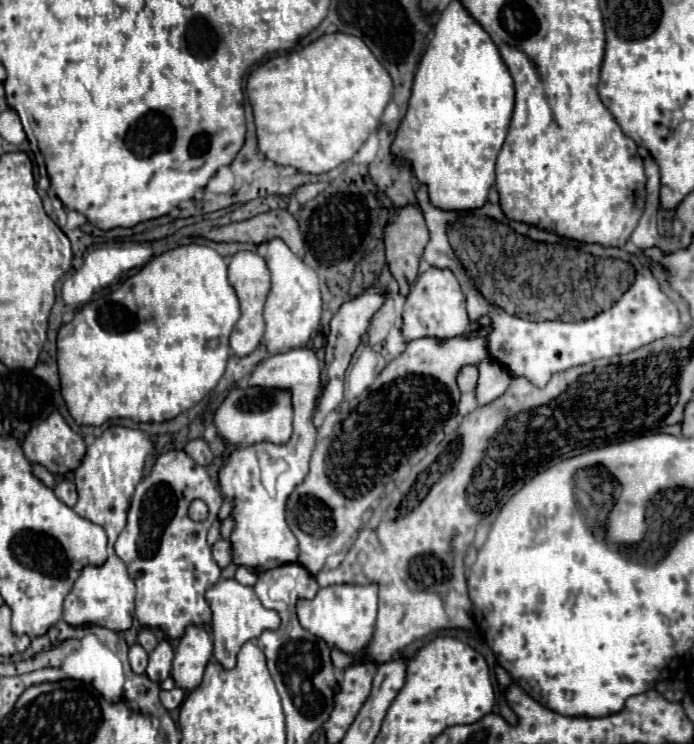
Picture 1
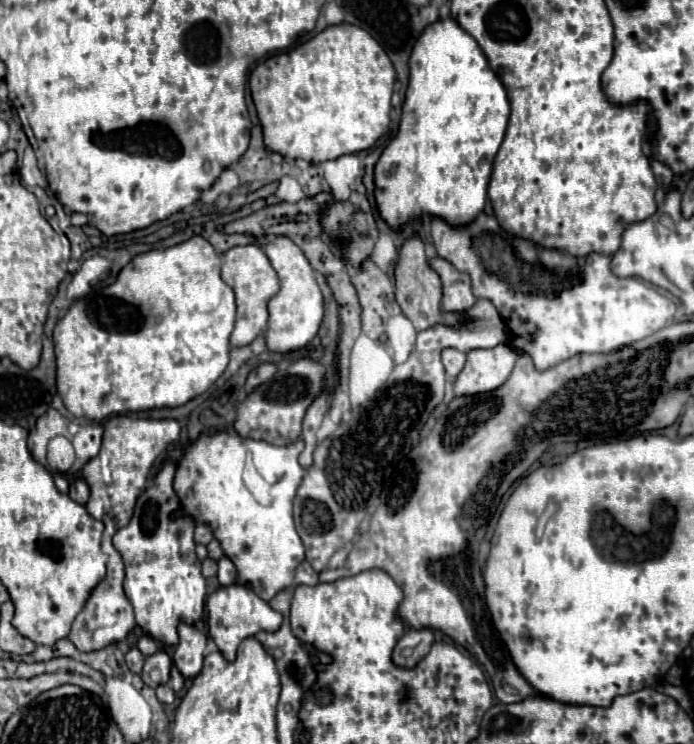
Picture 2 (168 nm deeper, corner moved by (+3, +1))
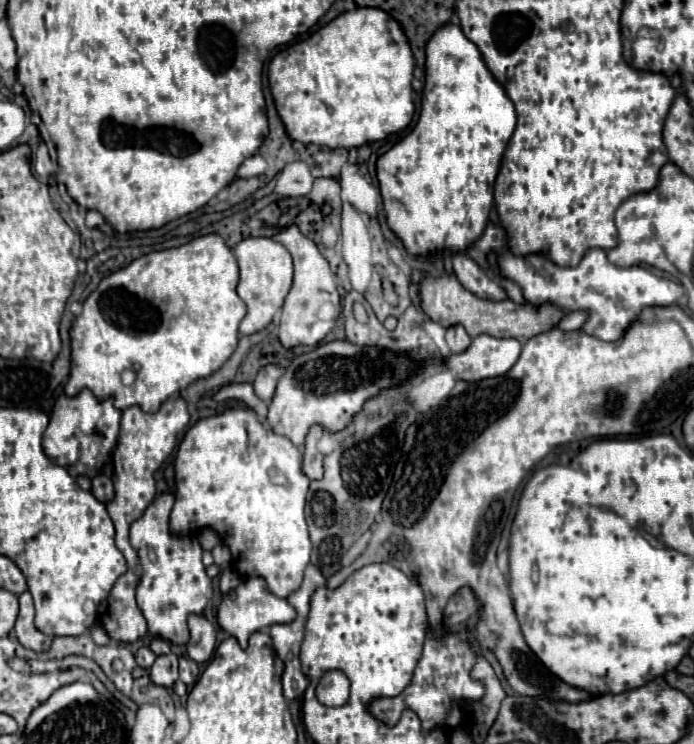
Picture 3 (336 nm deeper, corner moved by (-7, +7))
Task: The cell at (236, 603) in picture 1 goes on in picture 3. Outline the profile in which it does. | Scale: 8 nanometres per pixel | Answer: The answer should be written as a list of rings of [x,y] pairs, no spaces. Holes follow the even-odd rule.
[[[261,577],[247,579],[239,587],[235,587],[233,591],[229,591],[223,597],[223,601],[219,605],[219,611],[217,611],[219,625],[229,635],[233,635],[243,649],[247,647],[247,641],[249,641],[249,635],[251,633],[261,631],[261,629],[267,629],[267,627],[277,625],[277,623],[291,623],[293,619],[295,619],[295,609],[285,599],[275,597],[275,593],[271,593],[267,589],[267,583]]]

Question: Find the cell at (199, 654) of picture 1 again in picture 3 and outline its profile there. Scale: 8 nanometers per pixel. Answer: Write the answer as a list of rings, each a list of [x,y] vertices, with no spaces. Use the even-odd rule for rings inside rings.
[[[191,615],[187,619],[189,623],[189,631],[191,631],[191,639],[187,643],[187,653],[193,661],[197,663],[205,663],[213,657],[215,653],[215,627],[203,617],[203,615]]]

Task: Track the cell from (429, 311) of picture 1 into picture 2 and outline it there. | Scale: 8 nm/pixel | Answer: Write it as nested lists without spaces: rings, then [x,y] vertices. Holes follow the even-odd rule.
[[[435,257],[429,261],[433,271],[441,277],[443,283],[443,299],[441,299],[441,309],[443,311],[467,311],[473,307],[477,301],[471,293],[471,279],[467,273],[459,273],[449,261]]]

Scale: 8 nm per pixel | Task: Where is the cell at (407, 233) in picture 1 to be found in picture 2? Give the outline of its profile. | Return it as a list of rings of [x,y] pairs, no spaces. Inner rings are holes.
[[[413,235],[411,239],[407,239],[399,249],[399,257],[397,257],[397,265],[395,265],[395,299],[401,307],[401,311],[415,325],[417,331],[423,331],[423,329],[435,325],[439,321],[439,317],[445,317],[449,325],[461,321],[459,313],[443,313],[439,307],[441,281],[439,281],[437,273],[427,263],[425,247],[423,247],[423,241],[419,235]]]

